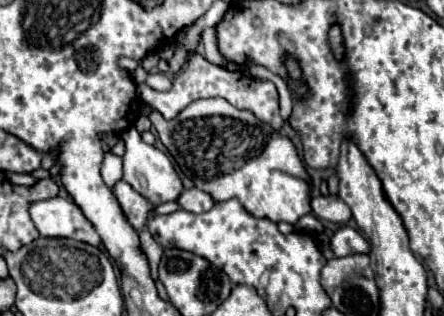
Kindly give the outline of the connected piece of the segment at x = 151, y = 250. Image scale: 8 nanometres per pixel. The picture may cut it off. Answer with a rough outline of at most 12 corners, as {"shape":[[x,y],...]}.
{"shape":[[147,230],[139,232],[141,248],[147,254],[153,280],[158,280],[163,248]]}

